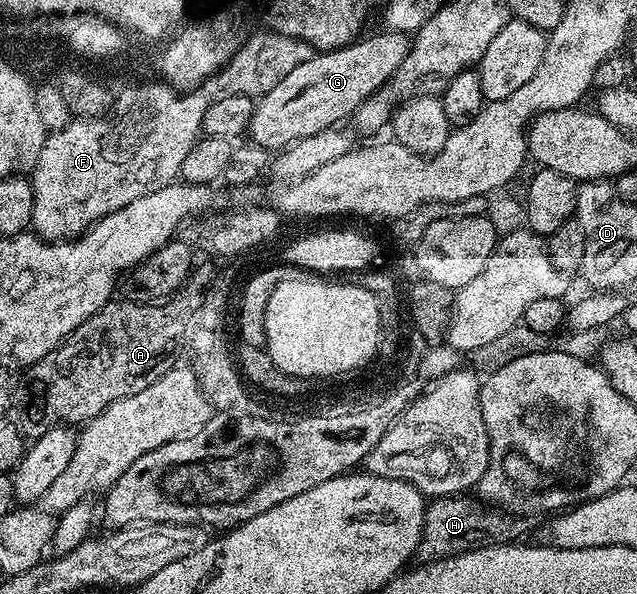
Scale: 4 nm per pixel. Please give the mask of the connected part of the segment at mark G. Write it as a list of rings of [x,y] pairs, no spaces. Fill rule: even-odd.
[[[385,29],[379,31],[379,35],[367,34],[349,43],[347,47],[316,53],[311,60],[296,65],[287,76],[279,78],[271,90],[255,102],[254,117],[248,128],[249,142],[267,147],[271,153],[278,153],[291,143],[299,143],[304,137],[312,137],[341,124],[341,119],[346,119],[349,115],[351,118],[357,112],[358,106],[368,97],[375,95],[394,76],[396,69],[404,65],[404,57],[408,57],[410,52],[412,39],[407,32]]]

